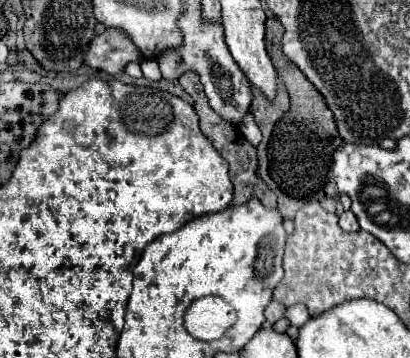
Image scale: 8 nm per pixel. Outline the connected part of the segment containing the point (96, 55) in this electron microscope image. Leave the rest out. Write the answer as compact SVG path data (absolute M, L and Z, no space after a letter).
M113 27L95 35L85 55L85 63L89 67L109 75L123 73L125 67L133 61L141 63L141 51L133 47L133 41L129 35L125 35L125 31L113 31Z

